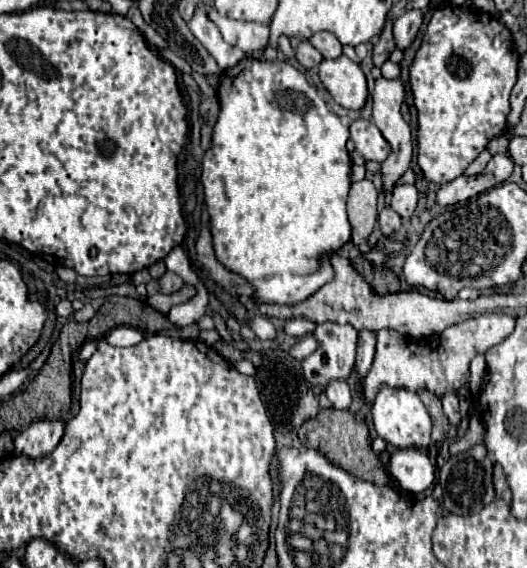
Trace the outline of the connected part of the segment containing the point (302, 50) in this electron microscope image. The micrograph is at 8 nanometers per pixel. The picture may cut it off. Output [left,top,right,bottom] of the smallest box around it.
[295,41,323,69]

